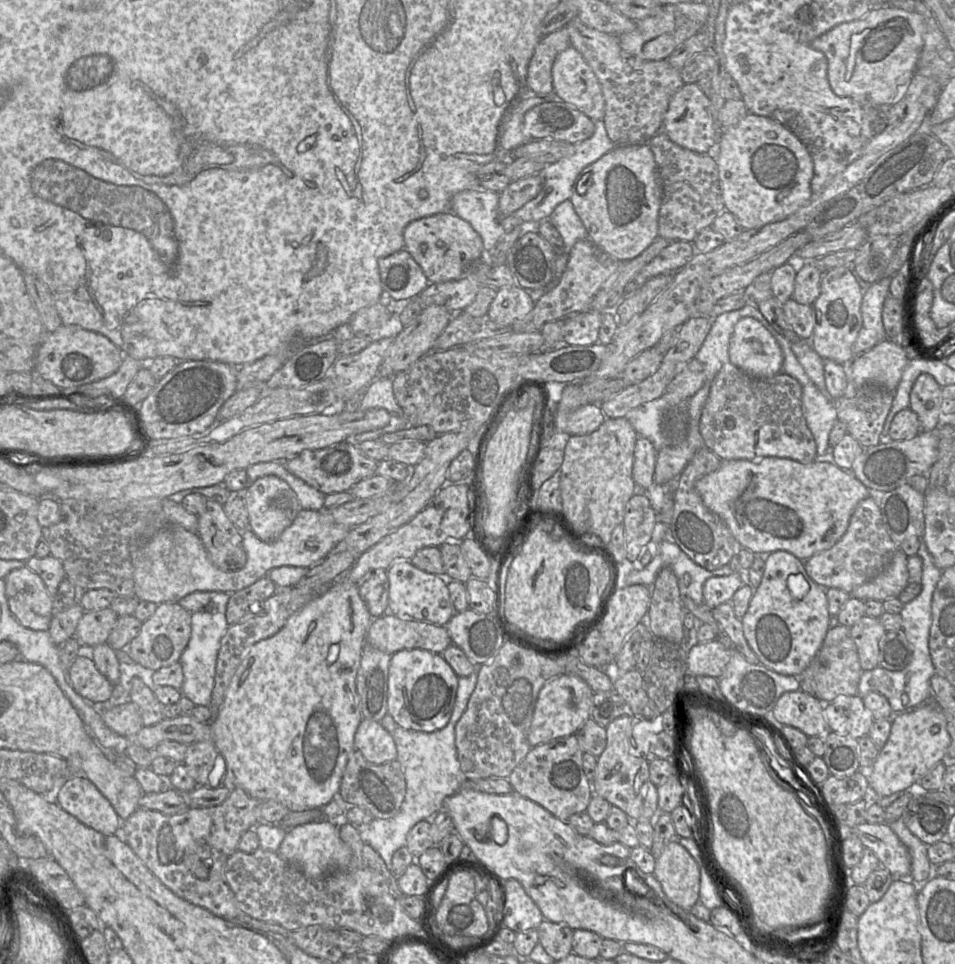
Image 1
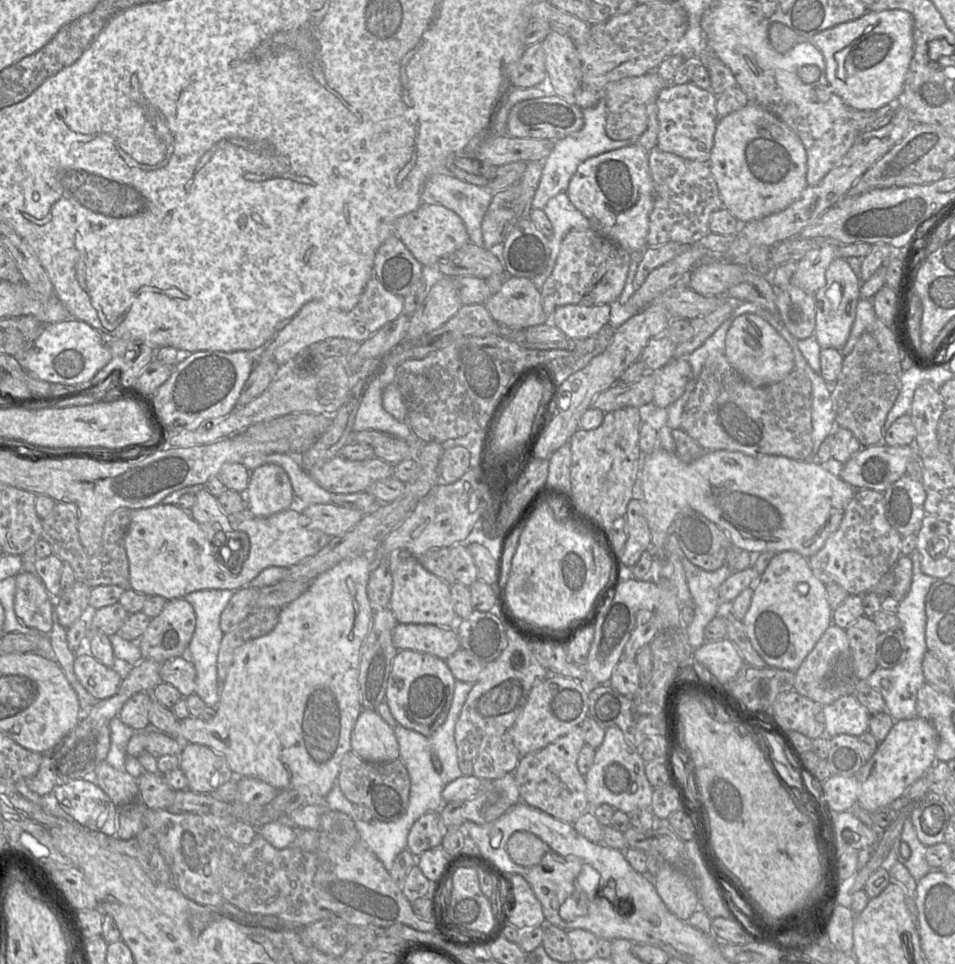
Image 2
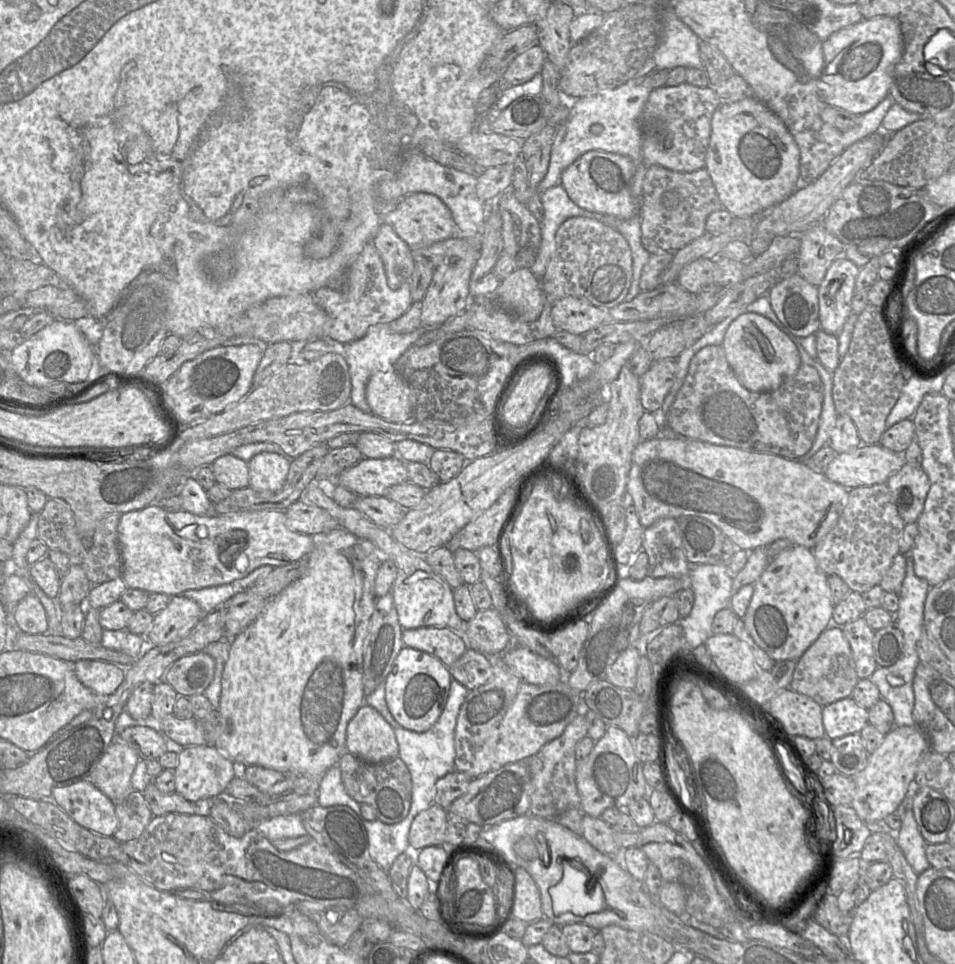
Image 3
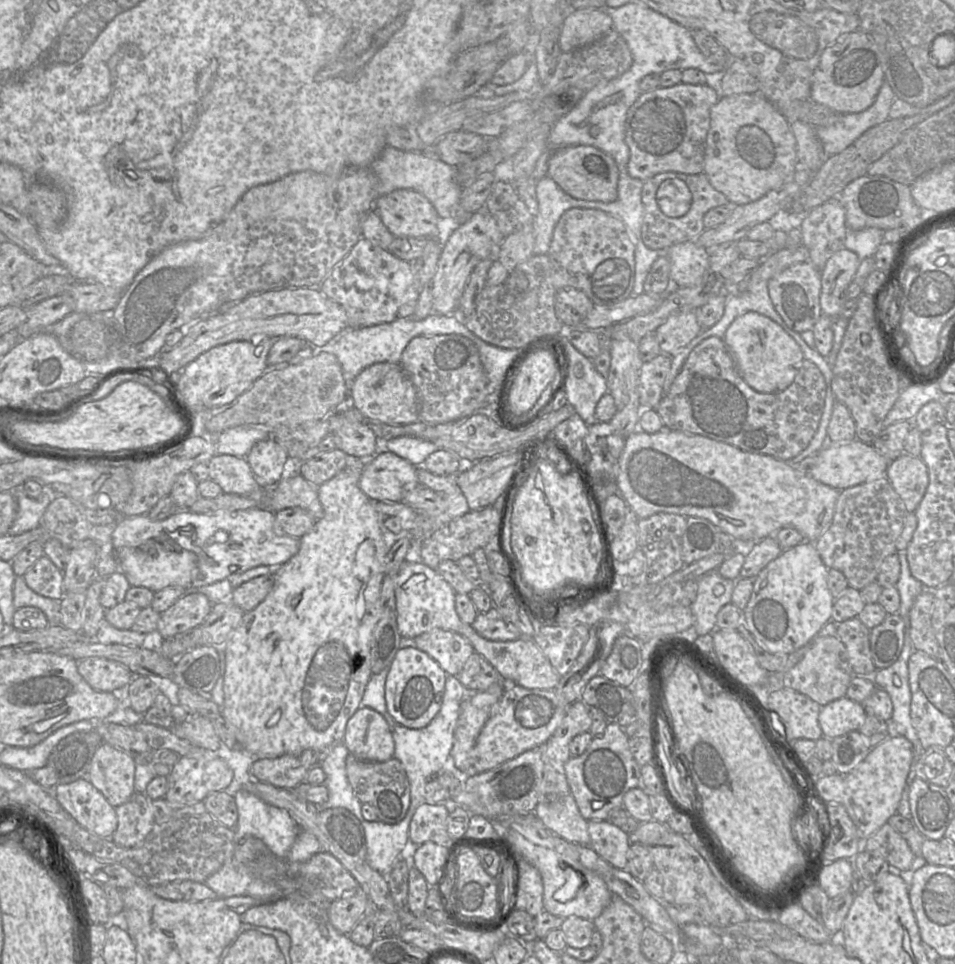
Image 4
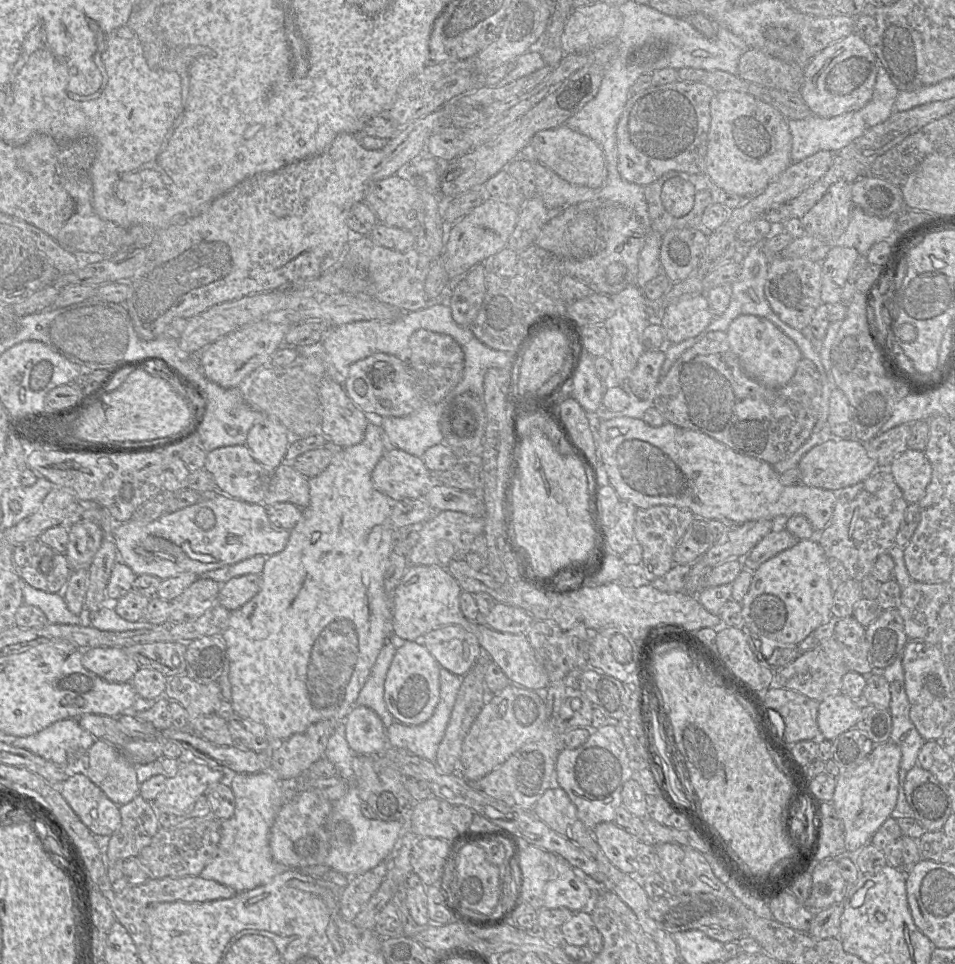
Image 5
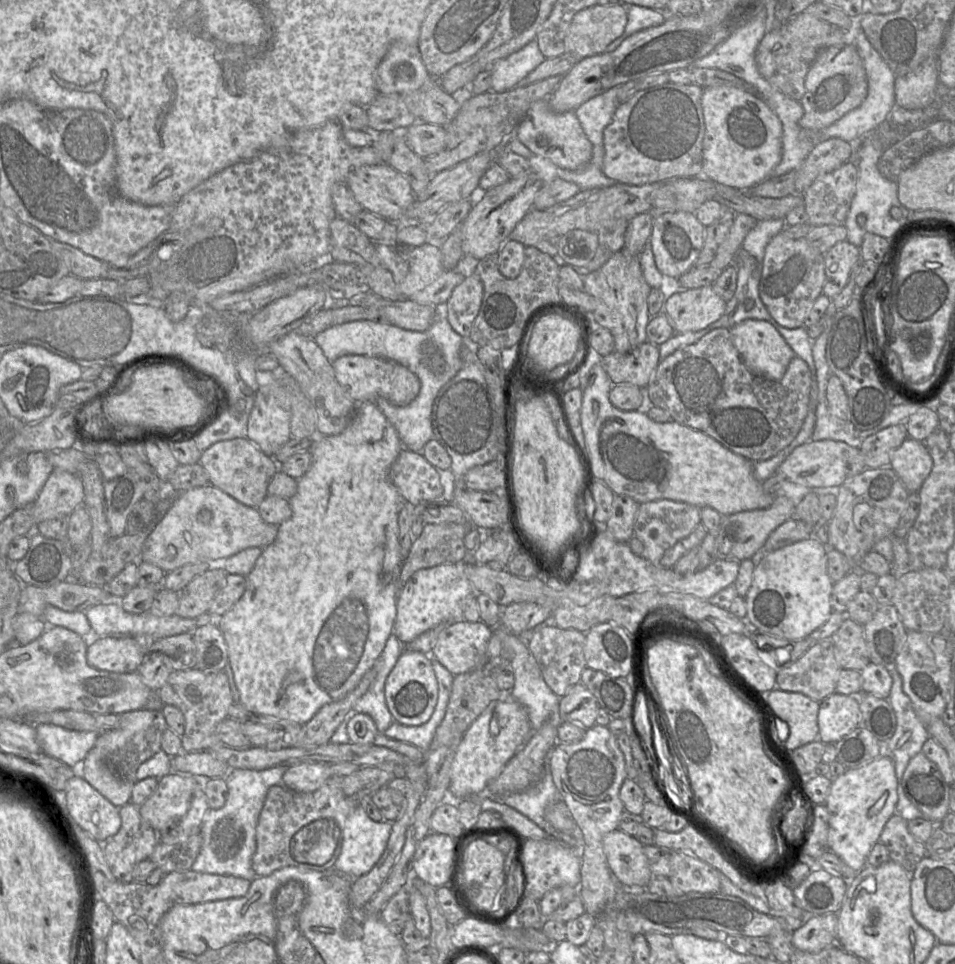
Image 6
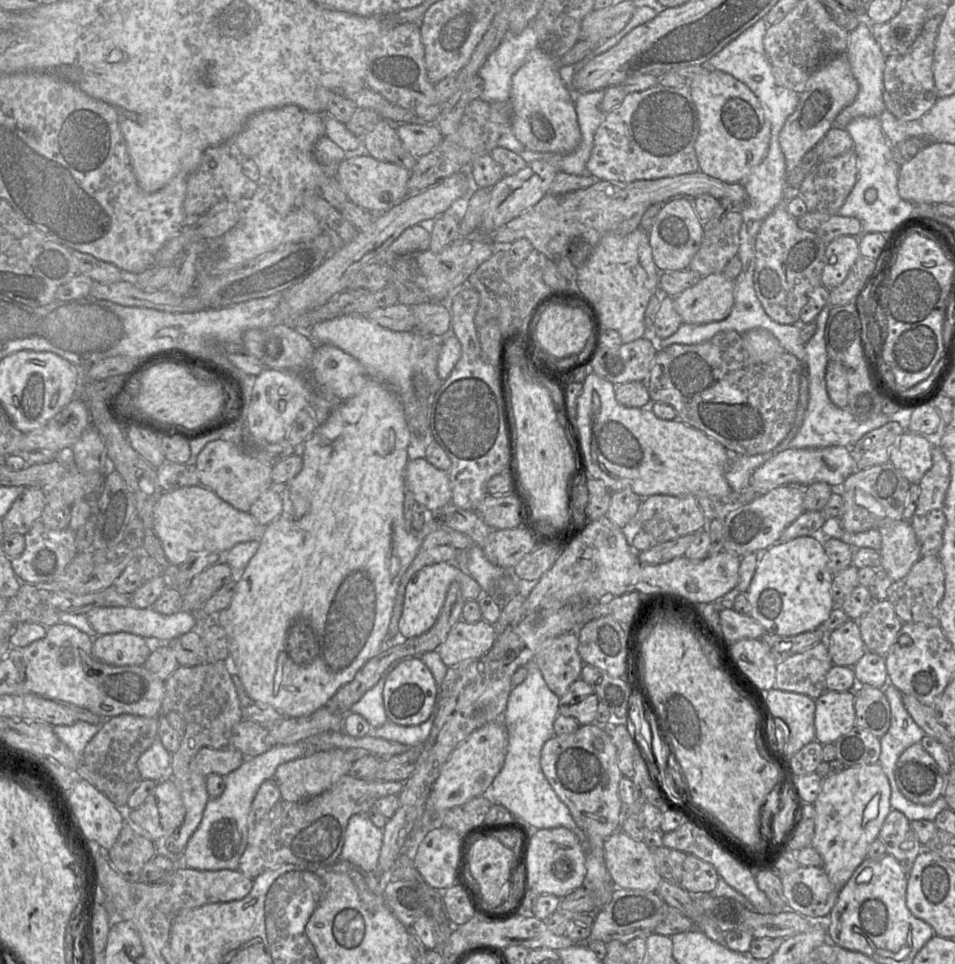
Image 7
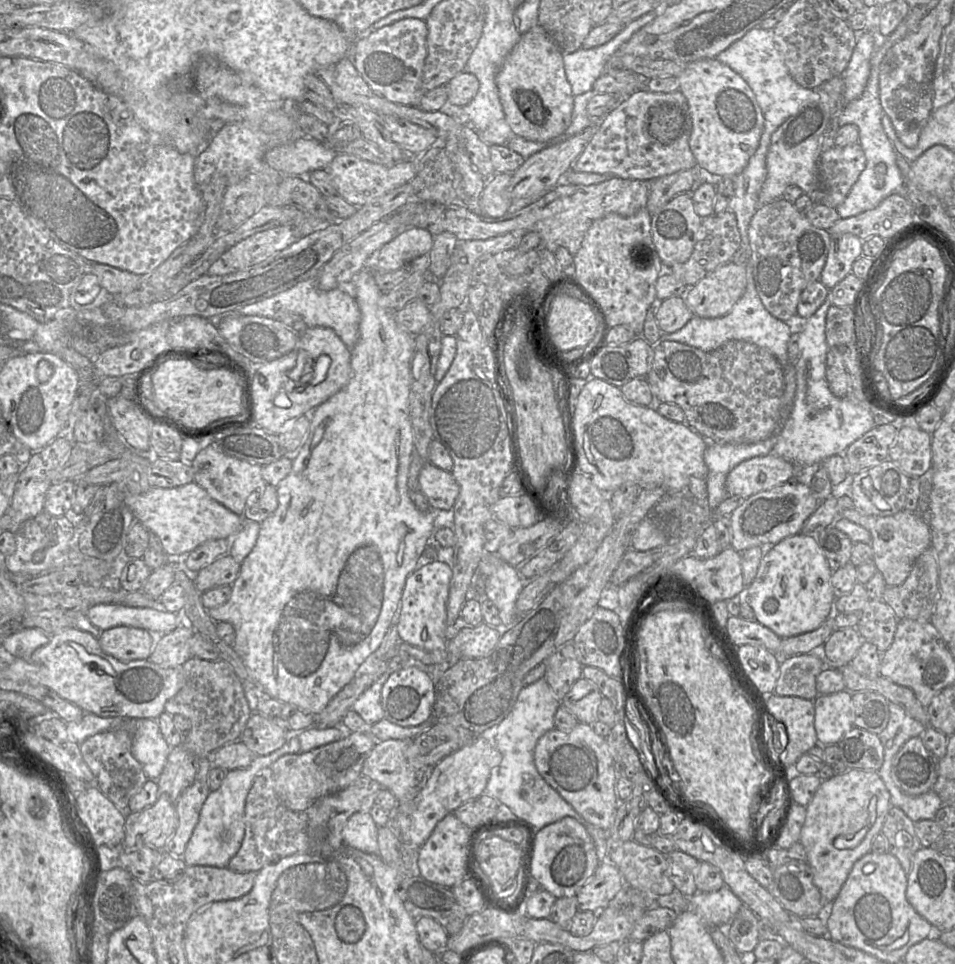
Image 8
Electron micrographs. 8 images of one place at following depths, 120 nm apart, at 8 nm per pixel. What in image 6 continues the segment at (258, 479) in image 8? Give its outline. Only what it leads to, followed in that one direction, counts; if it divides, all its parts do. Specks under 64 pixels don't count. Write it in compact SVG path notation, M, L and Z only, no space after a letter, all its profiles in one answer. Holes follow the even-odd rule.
M234 438L214 443L202 451L198 463L206 471L209 484L224 491L242 504L255 508L268 495L268 484L279 469L279 465L273 457L264 454L247 438Z

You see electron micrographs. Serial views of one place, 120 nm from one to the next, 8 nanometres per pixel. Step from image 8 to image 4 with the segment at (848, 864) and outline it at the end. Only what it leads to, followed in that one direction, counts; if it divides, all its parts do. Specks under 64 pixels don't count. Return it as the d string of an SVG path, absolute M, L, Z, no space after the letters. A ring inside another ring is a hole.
M889 736L871 748L865 759L843 777L844 805L861 840L867 839L897 813L913 759L913 747L903 736Z

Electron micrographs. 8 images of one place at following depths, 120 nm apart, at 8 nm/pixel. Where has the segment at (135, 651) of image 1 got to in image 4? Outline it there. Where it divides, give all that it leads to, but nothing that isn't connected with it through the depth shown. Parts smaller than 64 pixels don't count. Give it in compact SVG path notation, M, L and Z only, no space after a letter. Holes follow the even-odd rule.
M202 593L184 594L161 614L155 637L165 640L198 627L212 607L213 604Z

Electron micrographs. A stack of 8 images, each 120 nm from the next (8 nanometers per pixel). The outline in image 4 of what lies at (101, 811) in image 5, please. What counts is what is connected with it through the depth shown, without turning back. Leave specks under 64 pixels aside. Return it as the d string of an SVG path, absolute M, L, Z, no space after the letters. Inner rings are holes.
M78 779L58 785L53 794L62 808L87 831L111 838L117 828L117 815L101 792L89 780Z

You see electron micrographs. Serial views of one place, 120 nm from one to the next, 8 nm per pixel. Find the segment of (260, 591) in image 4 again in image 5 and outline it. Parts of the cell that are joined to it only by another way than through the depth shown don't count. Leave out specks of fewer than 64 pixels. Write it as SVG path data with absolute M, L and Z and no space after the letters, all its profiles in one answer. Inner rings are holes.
M246 574L229 579L220 587L217 604L235 611L253 598L260 590L259 574Z

